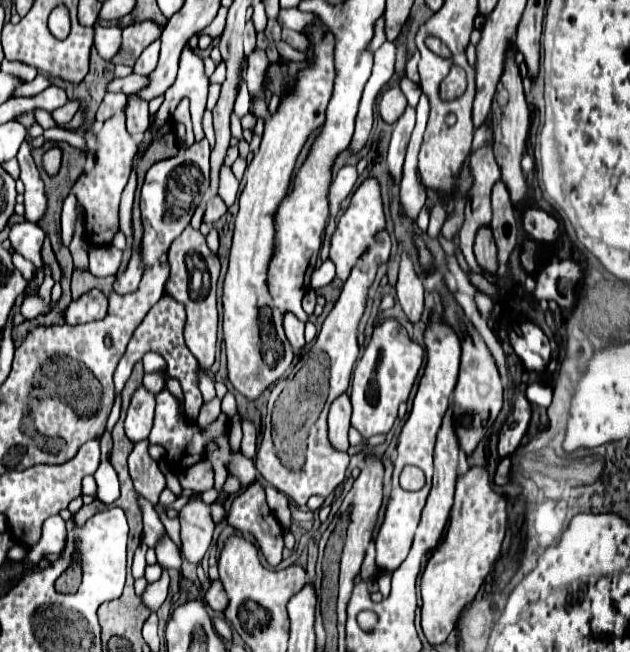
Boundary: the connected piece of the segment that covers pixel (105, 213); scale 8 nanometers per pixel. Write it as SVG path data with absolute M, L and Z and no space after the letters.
M117 114L109 118L103 128L97 132L97 152L95 152L95 164L87 168L85 174L79 176L79 180L73 186L73 194L85 208L85 232L87 232L87 242L91 246L107 246L111 244L113 236L119 230L119 200L121 192L127 184L127 178L131 174L131 164L133 156L137 152L135 140L129 136L125 130L125 114Z

